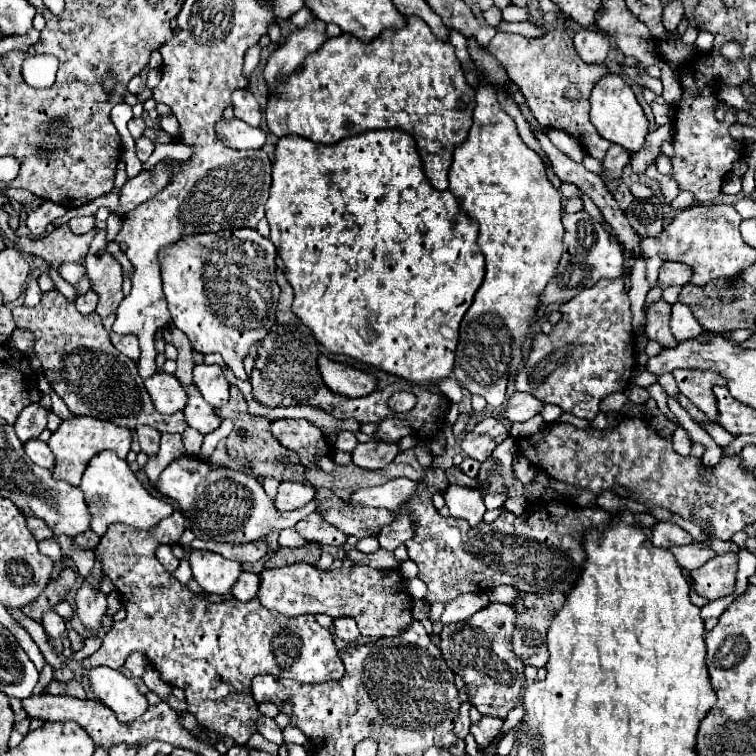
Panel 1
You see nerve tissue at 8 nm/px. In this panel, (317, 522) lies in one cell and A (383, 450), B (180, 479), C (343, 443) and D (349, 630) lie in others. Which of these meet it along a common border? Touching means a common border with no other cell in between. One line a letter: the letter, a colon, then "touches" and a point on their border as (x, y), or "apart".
A: apart
B: touches (305, 517)
C: apart
D: apart

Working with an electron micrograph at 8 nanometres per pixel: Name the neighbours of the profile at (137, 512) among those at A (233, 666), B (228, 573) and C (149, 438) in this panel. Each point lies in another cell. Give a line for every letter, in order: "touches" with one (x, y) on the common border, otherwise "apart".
A: touches (133, 527)
B: apart
C: apart

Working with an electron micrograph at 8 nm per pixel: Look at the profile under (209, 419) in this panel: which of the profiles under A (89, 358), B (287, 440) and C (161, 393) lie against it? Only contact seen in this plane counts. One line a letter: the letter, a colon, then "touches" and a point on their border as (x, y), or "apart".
A: touches (185, 418)
B: apart
C: touches (186, 395)

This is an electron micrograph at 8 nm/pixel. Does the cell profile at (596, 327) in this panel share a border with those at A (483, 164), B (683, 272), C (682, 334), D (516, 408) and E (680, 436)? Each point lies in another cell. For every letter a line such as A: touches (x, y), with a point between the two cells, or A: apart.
A: touches (518, 368)
B: apart
C: apart
D: touches (531, 395)
E: apart

